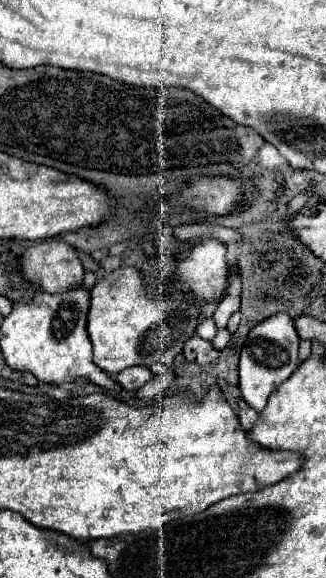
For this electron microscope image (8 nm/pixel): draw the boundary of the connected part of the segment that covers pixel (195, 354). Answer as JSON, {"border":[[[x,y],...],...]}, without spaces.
{"border":[[[192,336],[186,346],[184,346],[184,356],[192,362],[198,362],[198,364],[208,364],[208,362],[214,362],[220,352],[212,348],[212,344],[208,340],[202,340],[198,336]]]}

